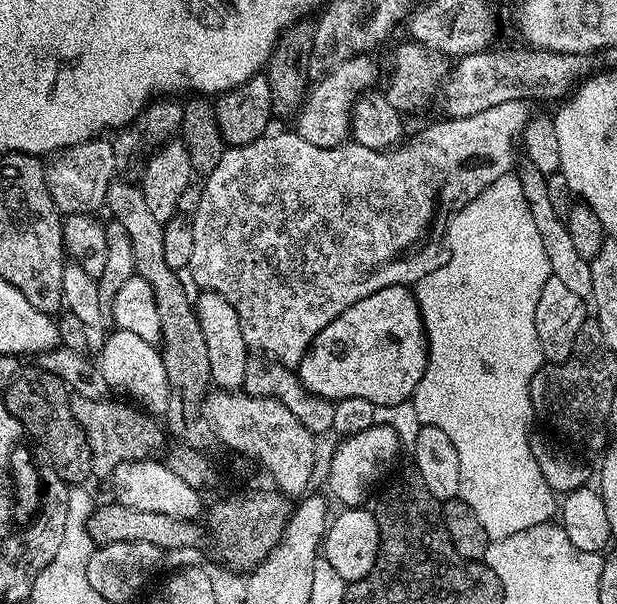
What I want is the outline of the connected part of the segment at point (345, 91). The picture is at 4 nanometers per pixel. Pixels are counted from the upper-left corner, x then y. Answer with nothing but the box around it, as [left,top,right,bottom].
[294,53,382,147]

